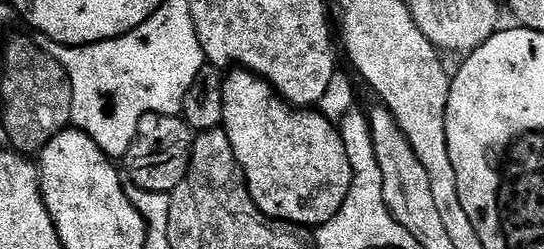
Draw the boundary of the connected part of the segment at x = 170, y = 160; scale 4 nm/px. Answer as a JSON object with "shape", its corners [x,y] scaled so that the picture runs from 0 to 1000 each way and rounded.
{"shape":[[[263,466],[252,546],[226,639],[226,663],[237,679],[235,727],[265,763],[311,779],[340,715],[355,606],[357,550],[357,526],[347,518],[340,478],[331,466]]]}

